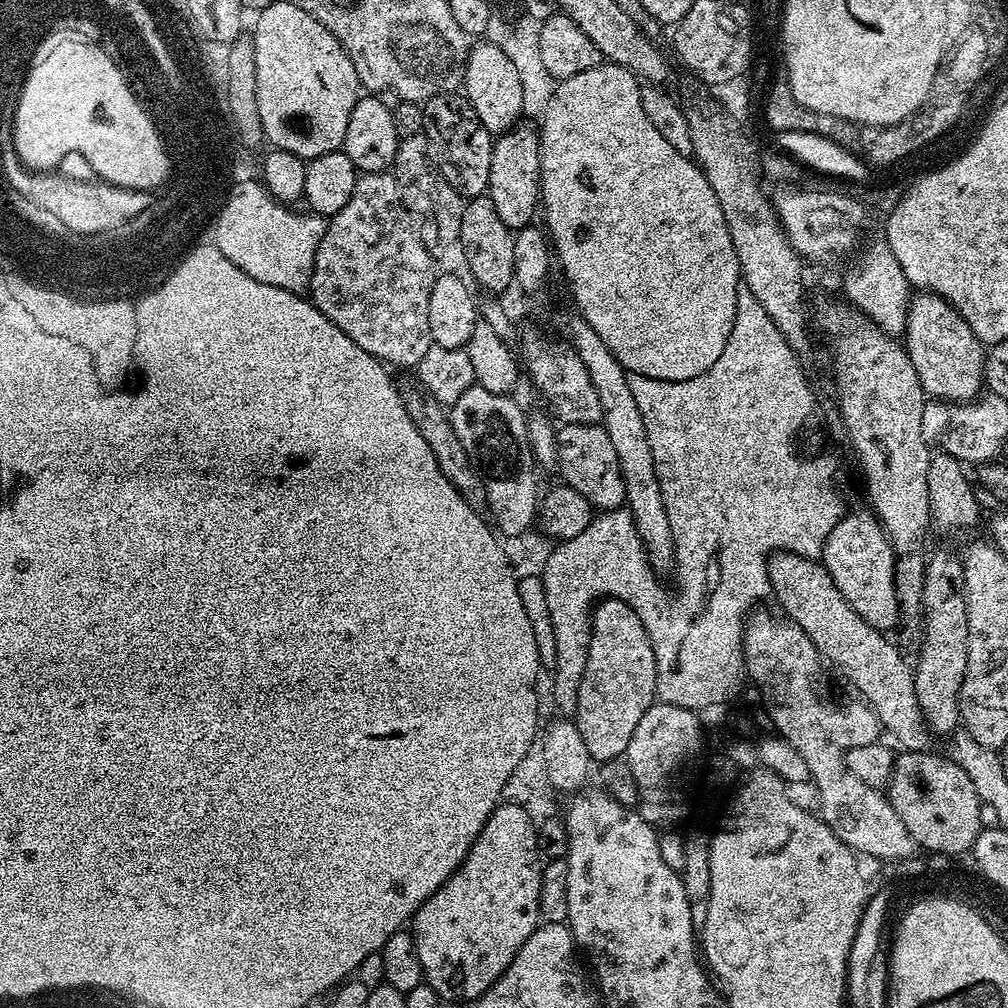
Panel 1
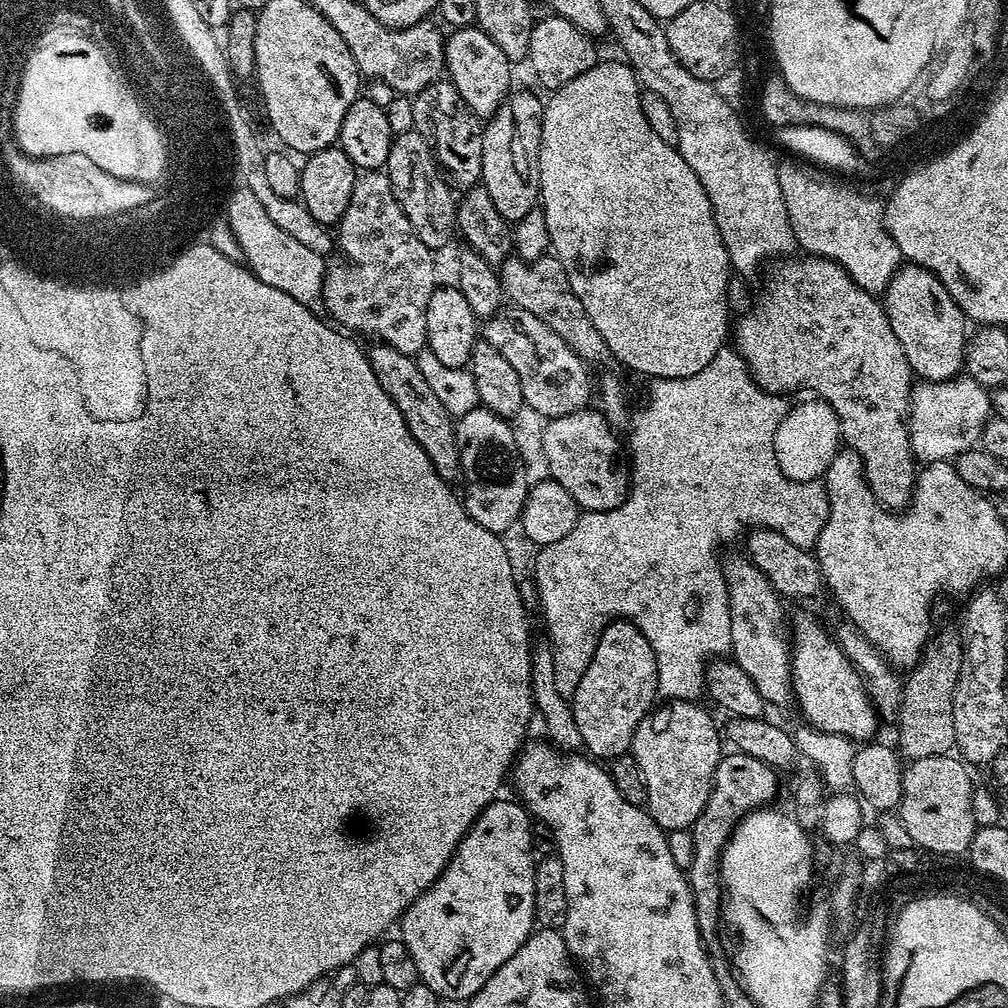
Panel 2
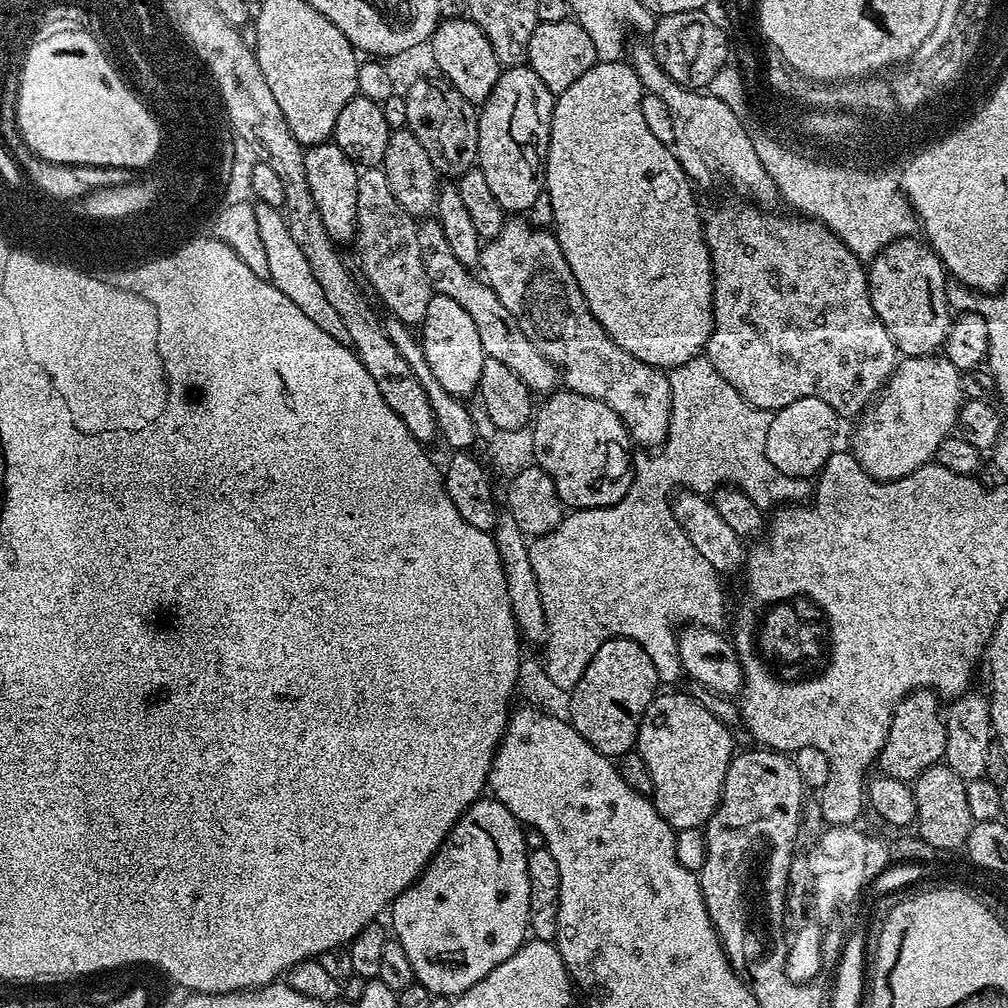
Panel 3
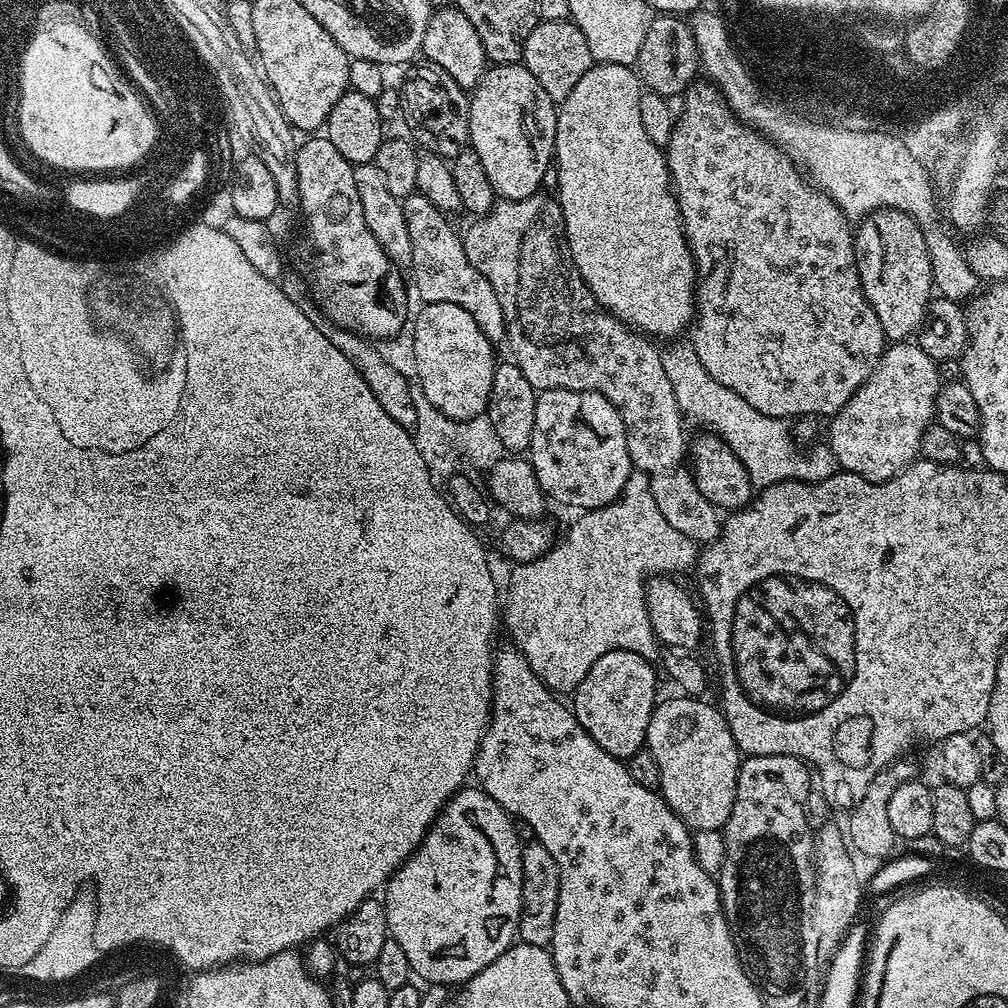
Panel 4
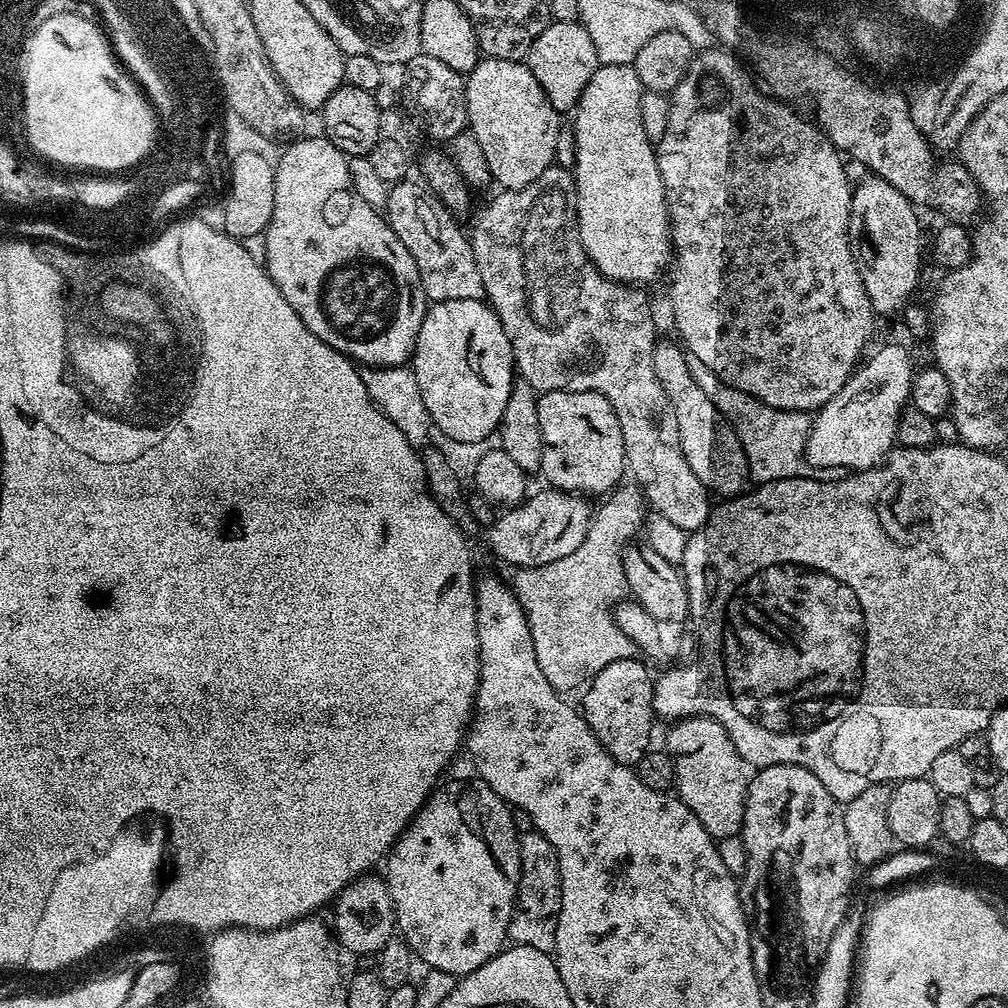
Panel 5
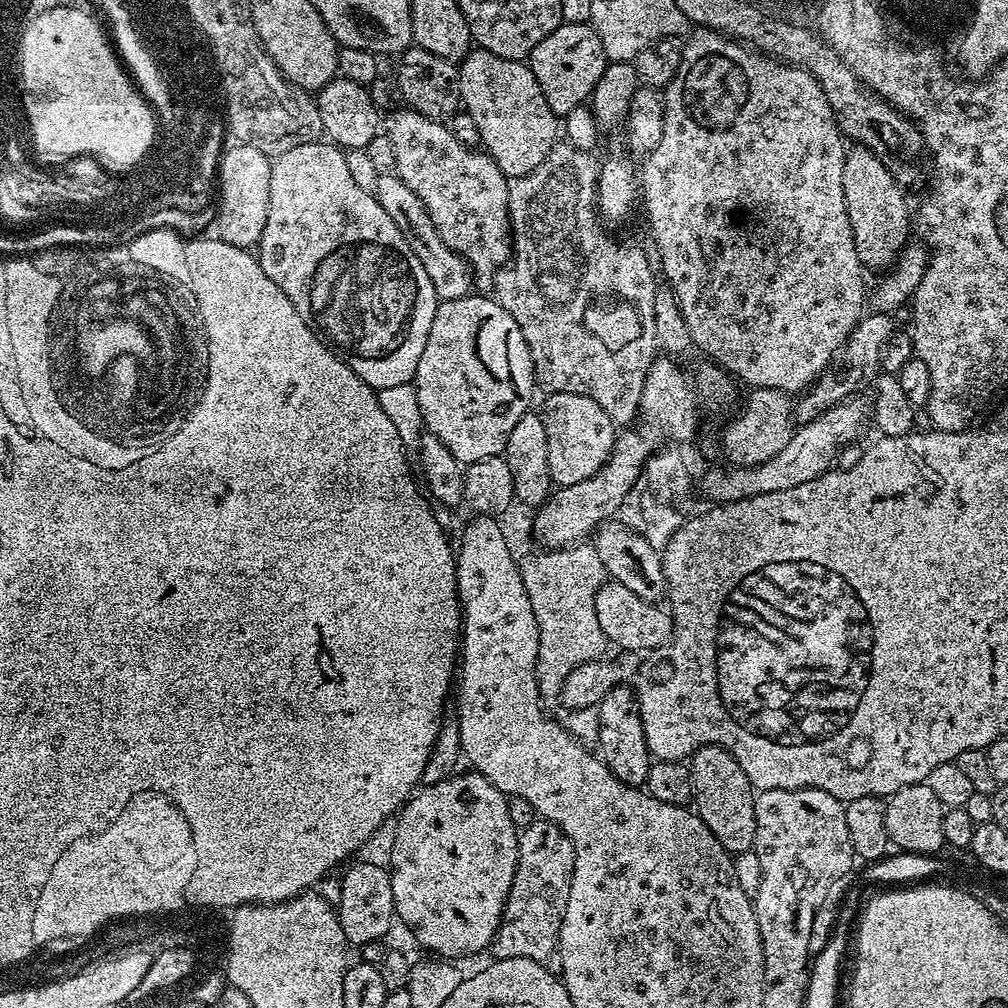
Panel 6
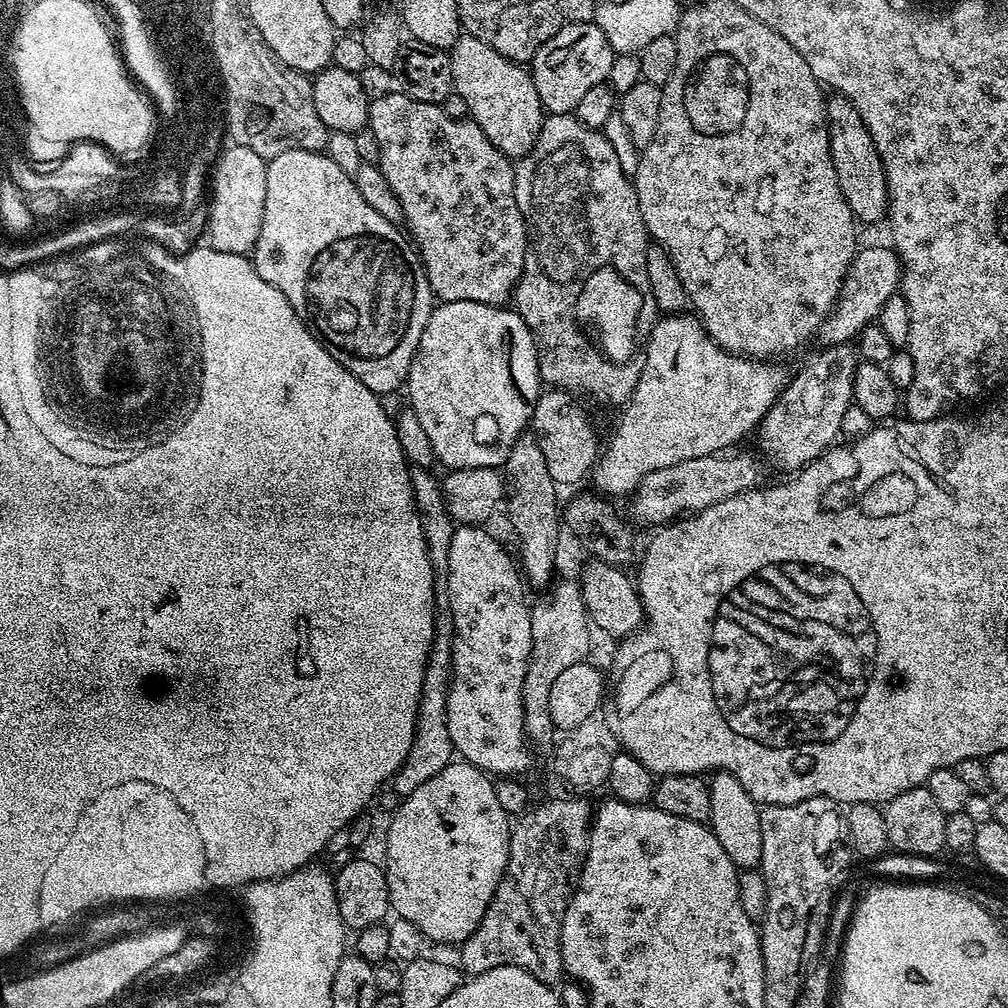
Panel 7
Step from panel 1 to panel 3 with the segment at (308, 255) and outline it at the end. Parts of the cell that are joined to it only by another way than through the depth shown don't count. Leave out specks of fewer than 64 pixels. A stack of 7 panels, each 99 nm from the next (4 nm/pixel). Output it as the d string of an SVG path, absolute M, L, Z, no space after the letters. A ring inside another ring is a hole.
M257 203L255 212L258 235L261 238L263 249L266 250L269 267L268 280L275 288L282 290L282 294L286 294L286 298L290 298L290 302L294 302L294 306L298 306L298 310L302 310L302 314L306 314L306 318L310 318L318 327L326 330L326 334L330 334L330 338L347 341L348 335L346 326L342 326L342 317L339 316L338 310L334 310L334 306L330 306L326 294L322 291L322 286L318 286L314 274L310 270L310 262L306 262L306 256L302 254L298 242L294 242L294 238L290 238L290 230L284 221L283 211Z

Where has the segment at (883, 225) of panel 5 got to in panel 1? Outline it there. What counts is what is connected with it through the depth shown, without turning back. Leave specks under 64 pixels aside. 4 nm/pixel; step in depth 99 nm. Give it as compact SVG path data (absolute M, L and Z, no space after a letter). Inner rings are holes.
M921 291L919 294L913 295L908 302L908 315L904 318L904 335L902 337L904 349L908 351L910 362L914 362L914 370L918 370L918 378L922 382L925 393L929 397L937 396L940 400L952 400L953 405L971 402L981 395L984 388L984 358L986 355L985 345L981 344L980 339L974 334L974 330L970 330L970 326L966 322L966 318L962 318L962 314L958 314L958 310L950 303L946 302L942 297L935 296L933 292Z

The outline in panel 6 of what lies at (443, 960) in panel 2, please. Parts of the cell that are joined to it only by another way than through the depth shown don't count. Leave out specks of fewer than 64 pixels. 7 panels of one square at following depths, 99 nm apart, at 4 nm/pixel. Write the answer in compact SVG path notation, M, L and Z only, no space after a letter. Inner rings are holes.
M475 770L467 771L462 773L461 776L458 776L459 774L445 775L440 778L444 780L438 781L437 784L425 783L419 790L413 791L394 820L396 833L392 836L392 864L390 863L390 871L392 873L396 916L399 919L404 919L416 931L416 940L422 947L429 948L432 951L429 953L440 958L468 956L471 952L482 951L487 944L489 947L495 941L500 927L500 915L504 912L504 899L508 896L508 891L514 878L514 870L516 869L516 837L518 829L510 822L508 801L504 793L499 792L485 776L480 775Z

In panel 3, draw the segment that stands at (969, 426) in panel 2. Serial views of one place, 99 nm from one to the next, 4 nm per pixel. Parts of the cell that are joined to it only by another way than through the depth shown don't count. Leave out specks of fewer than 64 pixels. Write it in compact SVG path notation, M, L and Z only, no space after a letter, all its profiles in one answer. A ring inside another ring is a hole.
M942 354L906 356L897 363L892 376L874 403L859 417L860 425L852 436L850 451L873 480L897 480L914 474L924 464L933 463L938 446L953 435L960 418L960 406L966 393L960 385L962 373Z

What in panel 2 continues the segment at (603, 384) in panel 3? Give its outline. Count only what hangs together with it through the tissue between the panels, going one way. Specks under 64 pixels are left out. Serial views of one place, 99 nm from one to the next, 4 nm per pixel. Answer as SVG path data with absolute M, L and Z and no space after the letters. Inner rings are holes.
M545 254L536 260L521 260L519 258L509 258L499 265L498 273L500 284L503 288L503 295L513 300L516 308L526 310L534 314L534 318L540 318L558 334L569 346L580 355L581 360L593 362L592 360L609 359L606 342L602 342L602 334L594 330L594 322L582 310L582 302L570 290L570 282L566 278L566 270L556 261L555 255Z

